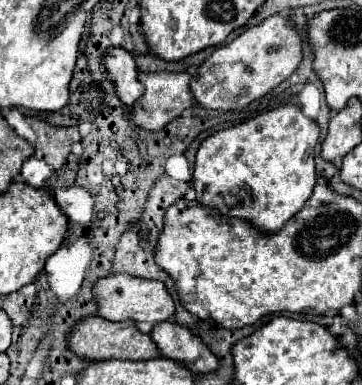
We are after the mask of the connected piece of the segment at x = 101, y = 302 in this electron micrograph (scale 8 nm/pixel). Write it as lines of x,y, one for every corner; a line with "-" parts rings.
108,274
106,278
100,278
94,288
92,294
96,298
96,306
98,306
98,316
118,322
118,320
132,320
138,322
136,328
140,332
150,332
156,324
170,320
174,314
174,300
168,294
168,290
164,288
164,284
160,284
158,280
146,280
146,278
136,278
130,274

